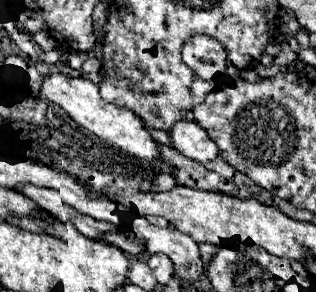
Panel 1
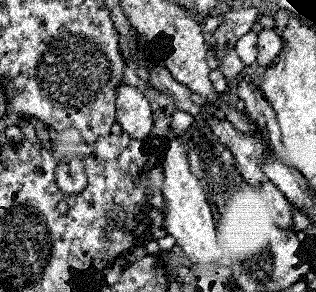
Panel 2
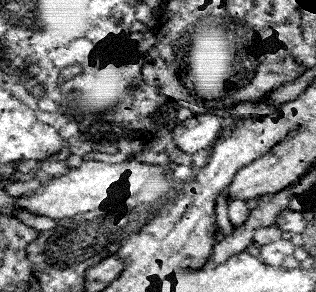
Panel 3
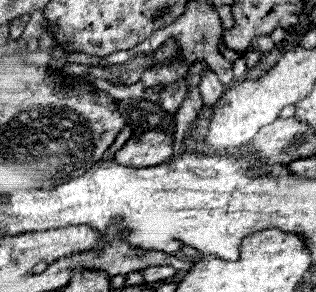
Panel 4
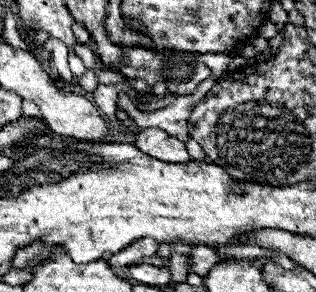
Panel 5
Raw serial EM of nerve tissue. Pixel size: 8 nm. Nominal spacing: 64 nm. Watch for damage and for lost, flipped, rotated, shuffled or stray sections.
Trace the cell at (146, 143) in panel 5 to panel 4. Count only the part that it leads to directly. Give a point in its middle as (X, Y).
(141, 151)

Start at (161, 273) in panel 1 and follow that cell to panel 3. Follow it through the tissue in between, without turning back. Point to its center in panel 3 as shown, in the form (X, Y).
(264, 236)

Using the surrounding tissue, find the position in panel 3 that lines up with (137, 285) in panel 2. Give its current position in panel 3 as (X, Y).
(33, 135)

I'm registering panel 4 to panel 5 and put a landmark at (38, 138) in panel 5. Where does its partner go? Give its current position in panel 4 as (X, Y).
(271, 141)

